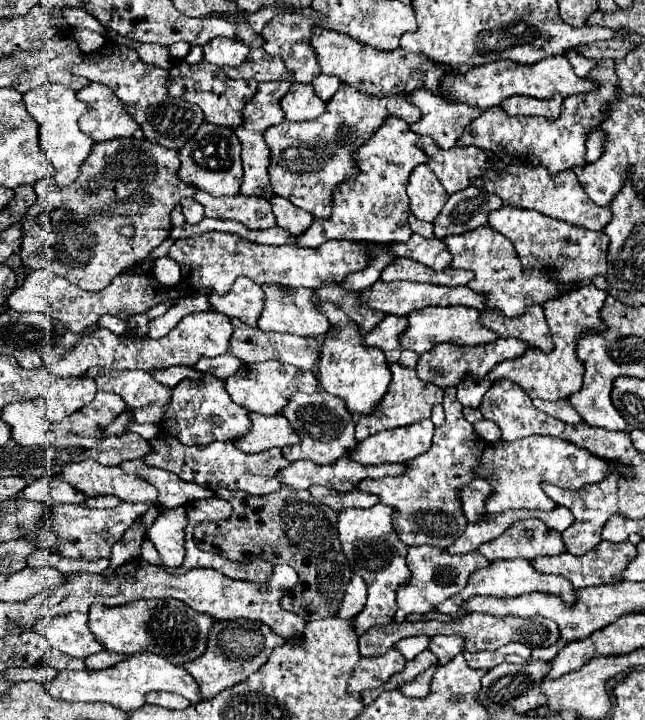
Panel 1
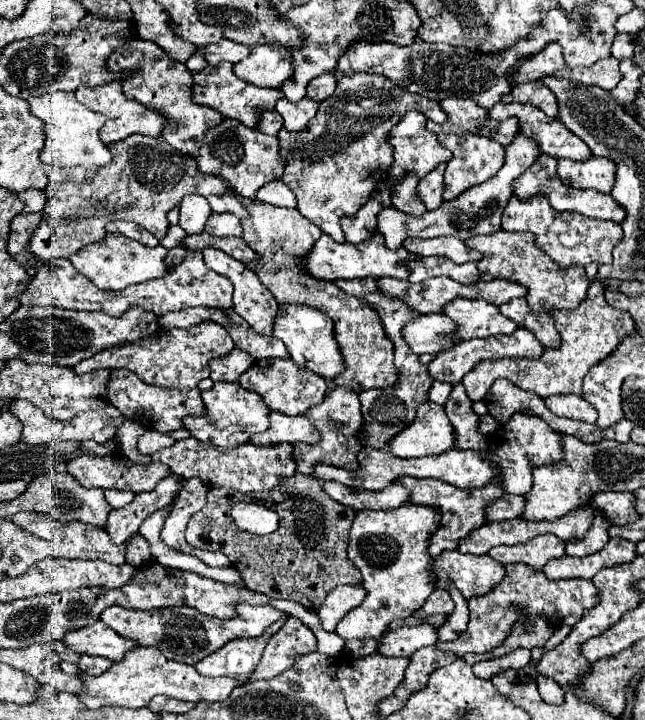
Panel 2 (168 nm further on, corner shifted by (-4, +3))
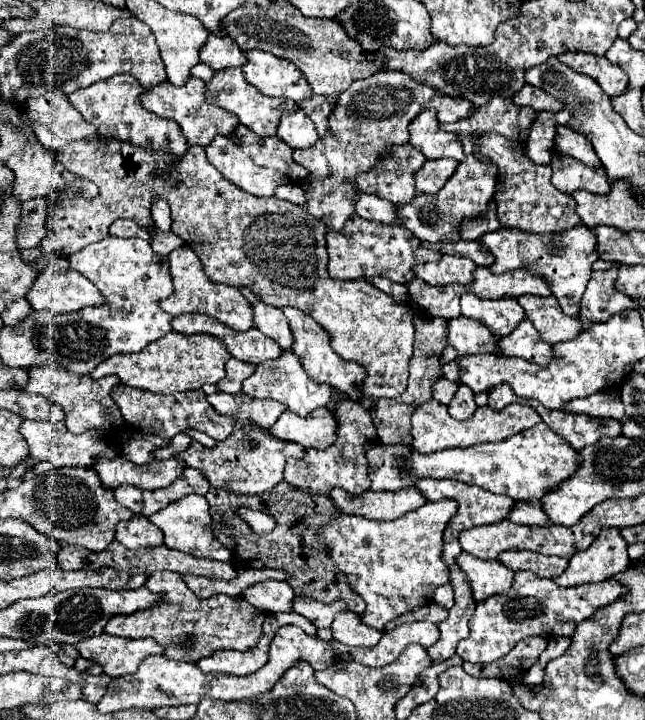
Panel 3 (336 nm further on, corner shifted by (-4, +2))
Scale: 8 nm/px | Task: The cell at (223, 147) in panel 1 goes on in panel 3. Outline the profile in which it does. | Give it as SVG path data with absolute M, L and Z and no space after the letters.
M238 125L238 129L228 137L214 137L214 141L206 147L206 155L210 163L236 187L256 197L272 197L278 185L296 183L306 177L306 169L292 161L292 149L278 137L258 137L250 129Z

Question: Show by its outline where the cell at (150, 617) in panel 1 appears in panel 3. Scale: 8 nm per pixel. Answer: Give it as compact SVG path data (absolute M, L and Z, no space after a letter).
M158 571L150 575L145 586L153 593L162 593L162 603L150 607L146 611L136 611L134 615L114 615L104 631L116 637L140 639L152 637L164 647L164 655L168 659L198 663L220 649L252 649L262 637L264 613L254 609L242 597L230 595L214 595L210 599L198 599L182 581L180 573Z

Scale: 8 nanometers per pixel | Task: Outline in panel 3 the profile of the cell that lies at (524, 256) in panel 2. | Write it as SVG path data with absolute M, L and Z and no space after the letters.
M574 227L564 233L528 233L520 229L498 229L482 235L482 245L494 255L494 263L490 265L492 273L506 273L514 269L530 269L534 275L542 275L542 279L550 285L552 295L560 301L560 307L566 315L578 317L580 299L590 281L592 269L590 265L598 259L594 245L596 235L588 227Z

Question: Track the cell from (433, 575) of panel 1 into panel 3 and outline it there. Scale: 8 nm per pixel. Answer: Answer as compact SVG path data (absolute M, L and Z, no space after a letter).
M462 551L460 557L456 559L456 563L466 573L474 601L484 601L496 593L506 593L512 587L514 571L506 569L496 559L486 561L486 559L478 559L478 557Z

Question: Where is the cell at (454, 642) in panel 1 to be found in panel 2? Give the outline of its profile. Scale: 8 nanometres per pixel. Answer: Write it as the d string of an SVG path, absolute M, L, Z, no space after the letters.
M510 564L506 566L506 576L500 584L496 584L488 594L474 596L468 600L470 608L470 624L468 630L458 636L458 640L452 642L436 642L442 650L450 650L456 656L464 656L468 652L474 654L486 654L506 640L506 636L512 632L512 626L518 618L536 614L546 618L550 624L568 624L574 626L582 612L596 606L600 602L600 592L594 586L592 580L582 578L570 578L570 580L548 580L542 572L536 572L534 568L526 564Z

